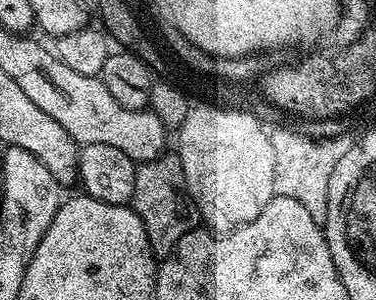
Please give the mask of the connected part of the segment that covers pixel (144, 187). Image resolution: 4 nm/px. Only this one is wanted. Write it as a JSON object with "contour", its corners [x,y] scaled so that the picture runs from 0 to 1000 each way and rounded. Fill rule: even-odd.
{"contour":[[[436,507],[404,540],[378,543],[359,570],[354,653],[346,683],[386,747],[402,840],[431,867],[465,830],[468,813],[524,753],[519,683],[497,647],[492,573],[465,507]]]}

